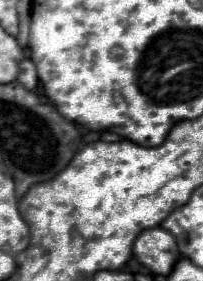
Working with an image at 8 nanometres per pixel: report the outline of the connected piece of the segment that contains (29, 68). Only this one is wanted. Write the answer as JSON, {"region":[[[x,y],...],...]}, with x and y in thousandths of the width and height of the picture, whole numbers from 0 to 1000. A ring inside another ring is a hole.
{"region":[[[103,214],[103,256],[94,256],[84,285],[103,299],[123,299],[123,313],[172,320],[172,306],[182,306],[182,249],[172,249],[172,228],[153,214]]]}

